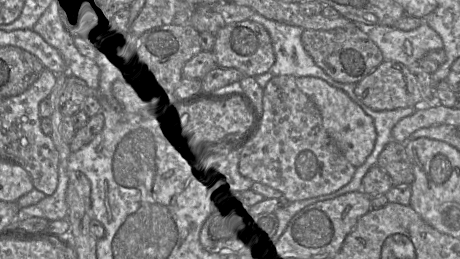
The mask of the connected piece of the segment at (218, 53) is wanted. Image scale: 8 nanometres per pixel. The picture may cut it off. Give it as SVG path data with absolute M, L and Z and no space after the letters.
M252 20L221 26L215 33L215 43L211 52L218 67L238 69L243 76L254 77L266 73L275 62L274 49L269 33L261 24Z

